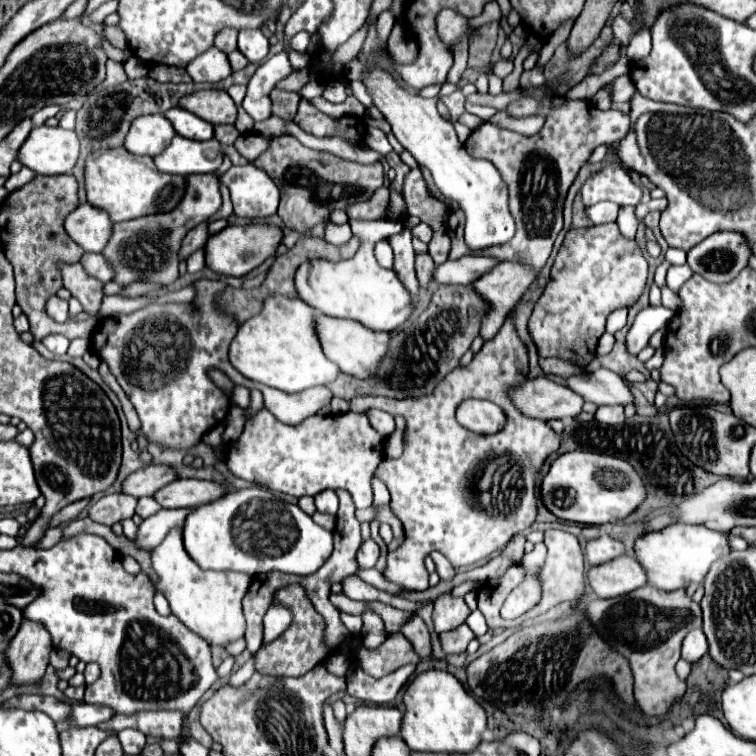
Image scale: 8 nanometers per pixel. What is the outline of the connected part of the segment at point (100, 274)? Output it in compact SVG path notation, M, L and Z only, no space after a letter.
M84 254L82 266L84 266L84 270L86 270L88 274L96 276L96 278L102 280L104 284L106 284L106 282L112 282L114 276L116 276L112 264L110 264L102 254Z

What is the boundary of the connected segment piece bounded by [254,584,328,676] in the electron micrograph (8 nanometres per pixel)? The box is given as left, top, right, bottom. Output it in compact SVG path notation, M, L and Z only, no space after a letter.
M292 584L278 588L274 592L272 604L282 604L292 612L292 624L270 644L264 644L256 656L254 656L254 668L260 674L266 676L304 676L308 670L312 670L316 664L328 658L328 652L322 642L324 634L324 620L322 616L312 608L312 602L308 600L302 584Z

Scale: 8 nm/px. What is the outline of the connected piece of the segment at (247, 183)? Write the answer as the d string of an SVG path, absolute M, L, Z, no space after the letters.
M254 164L232 166L220 176L230 190L234 214L244 218L266 218L276 214L280 192L272 178Z

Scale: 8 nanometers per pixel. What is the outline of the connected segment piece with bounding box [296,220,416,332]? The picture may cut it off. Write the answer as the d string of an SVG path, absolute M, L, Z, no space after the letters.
M376 220L368 222L368 242L362 240L358 252L350 260L340 260L336 264L328 260L310 260L302 264L296 272L296 288L302 300L316 308L320 314L334 318L350 318L366 328L392 332L400 328L406 320L410 320L414 312L414 298L398 280L394 270L384 270L378 266L374 258L374 244L378 240L388 238L388 234L400 232L402 222L392 220Z

